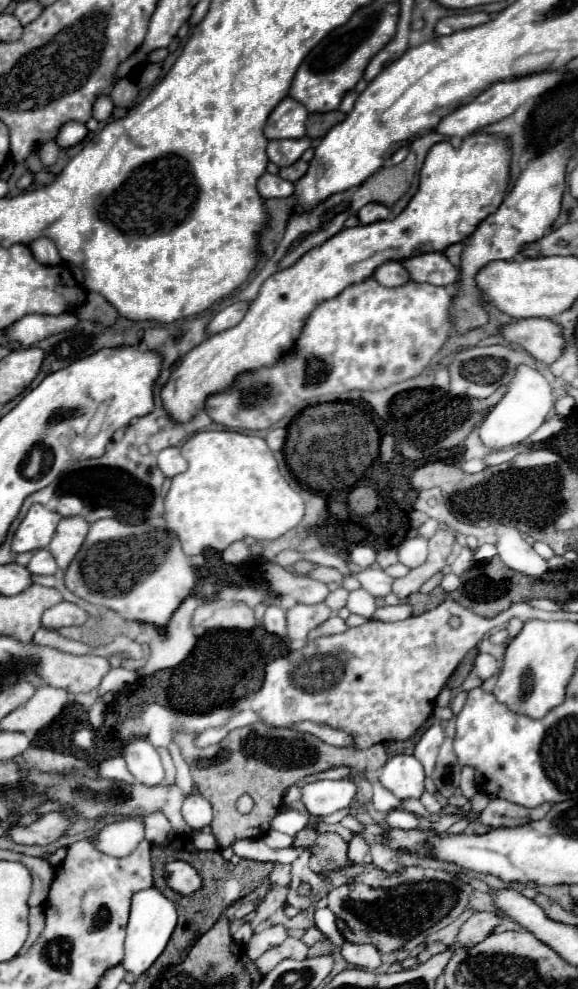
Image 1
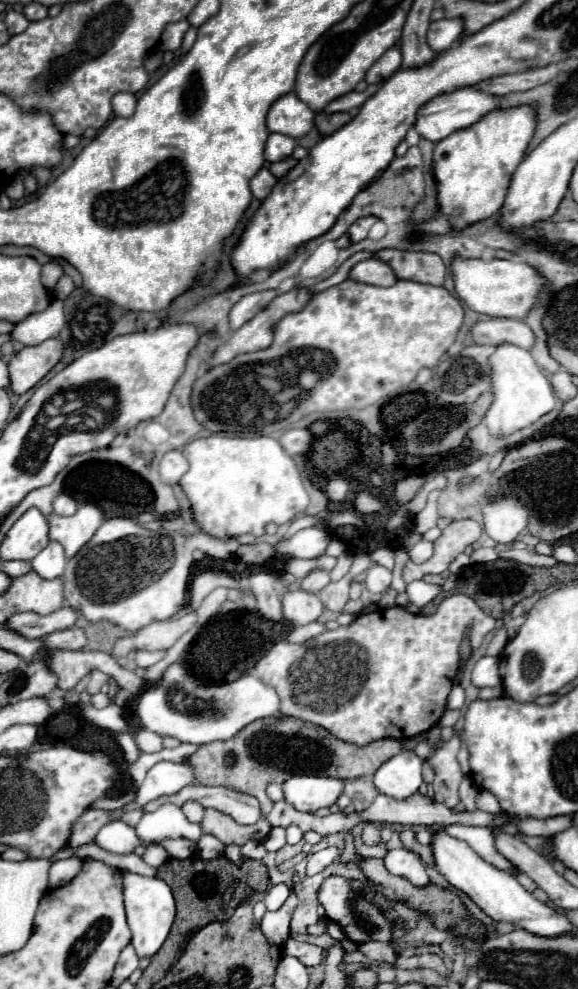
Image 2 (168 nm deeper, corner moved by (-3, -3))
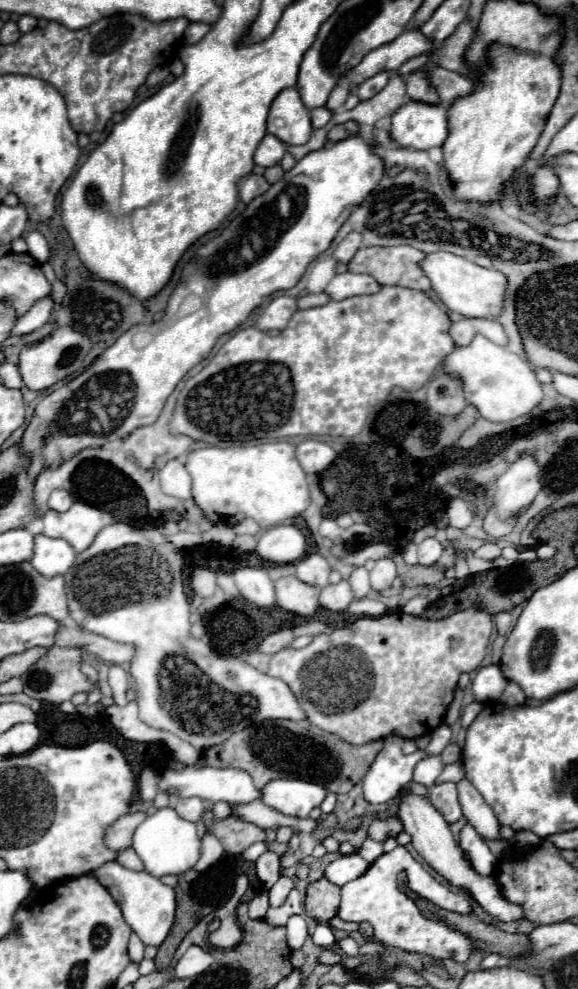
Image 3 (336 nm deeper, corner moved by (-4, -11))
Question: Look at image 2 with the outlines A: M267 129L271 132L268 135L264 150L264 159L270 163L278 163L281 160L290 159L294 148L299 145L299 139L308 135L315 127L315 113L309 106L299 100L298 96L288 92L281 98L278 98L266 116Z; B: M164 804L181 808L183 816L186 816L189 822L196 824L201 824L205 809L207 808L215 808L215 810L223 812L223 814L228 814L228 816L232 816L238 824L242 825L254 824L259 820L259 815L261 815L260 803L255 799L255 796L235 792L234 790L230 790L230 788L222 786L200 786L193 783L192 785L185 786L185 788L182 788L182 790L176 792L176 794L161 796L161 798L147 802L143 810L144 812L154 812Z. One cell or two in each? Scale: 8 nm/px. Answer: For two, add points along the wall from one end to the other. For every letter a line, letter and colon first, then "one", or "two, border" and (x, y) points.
A: two, border (271, 133), (276, 132), (289, 135), (298, 141)
B: two, border (180, 807), (186, 801), (192, 800), (197, 801), (205, 808)

